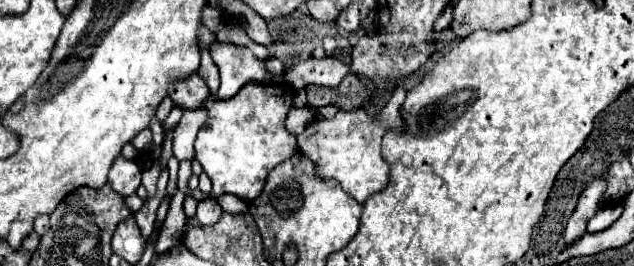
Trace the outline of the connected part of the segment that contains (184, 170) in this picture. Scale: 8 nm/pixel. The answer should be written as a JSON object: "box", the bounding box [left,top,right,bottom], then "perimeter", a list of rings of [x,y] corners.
{"box":[177,160,191,192],"perimeter":[[[185,160],[185,162],[181,162],[181,166],[179,166],[179,182],[177,182],[177,186],[179,186],[183,192],[187,192],[187,180],[189,180],[189,176],[191,176],[191,160]]]}

